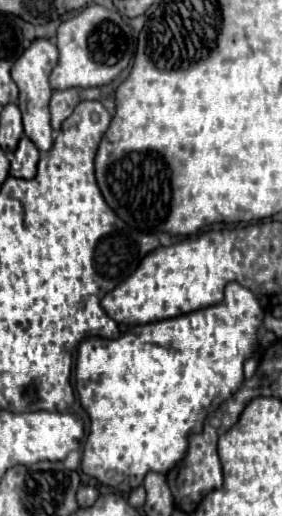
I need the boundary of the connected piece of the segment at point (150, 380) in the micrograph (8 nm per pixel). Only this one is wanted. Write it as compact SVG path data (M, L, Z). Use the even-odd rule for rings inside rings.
M231 281L225 287L225 299L223 299L223 303L217 303L217 305L213 305L209 309L199 309L199 311L193 311L193 313L187 313L187 315L179 315L179 317L173 317L173 319L163 319L163 321L139 325L139 333L129 331L129 333L125 333L125 335L121 335L117 339L99 339L99 337L85 339L79 345L77 367L75 367L79 401L85 407L85 411L89 413L89 419L91 419L89 437L87 437L85 447L83 447L83 461L81 461L83 473L95 477L103 485L109 485L113 489L119 489L123 493L129 493L129 491L133 491L135 487L139 487L143 483L143 477L149 471L167 473L169 469L173 469L185 457L189 435L201 431L201 425L203 425L203 419L207 417L207 413L213 411L215 407L219 407L225 399L229 399L239 389L239 385L243 381L243 363L249 357L253 357L253 353L257 351L257 331L263 325L263 317L265 317L265 313L261 309L257 297L247 287L241 287L239 283Z

